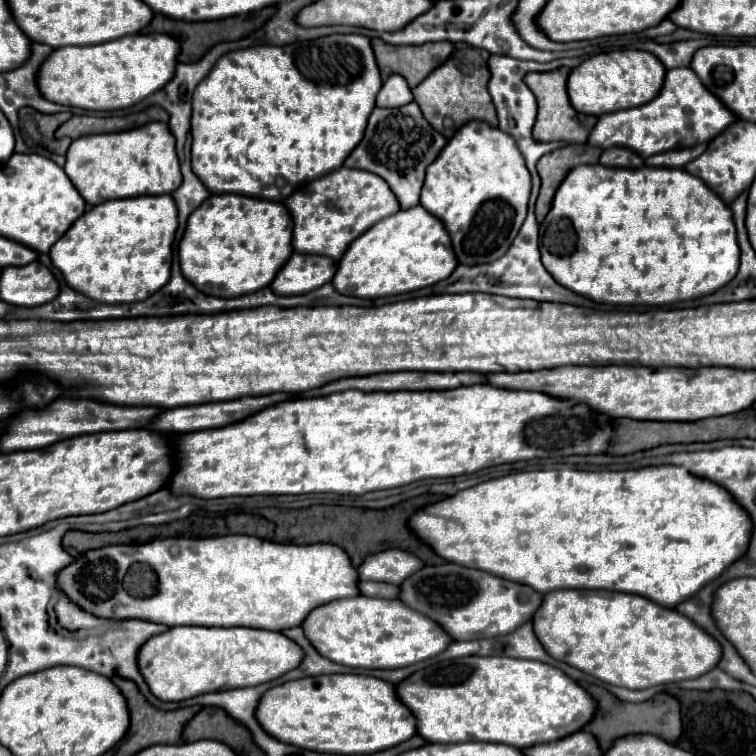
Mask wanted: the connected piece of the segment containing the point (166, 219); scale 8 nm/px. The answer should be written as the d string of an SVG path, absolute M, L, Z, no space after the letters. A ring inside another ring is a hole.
M171 194L161 196L139 196L125 200L107 200L91 210L87 210L53 246L51 260L61 270L67 284L81 294L105 302L105 304L121 304L121 302L141 302L161 290L171 276L171 254L173 240L177 232L177 206Z

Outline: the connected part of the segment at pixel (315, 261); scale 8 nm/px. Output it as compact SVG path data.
M295 252L275 276L271 288L283 296L307 294L331 282L335 272L337 272L337 262L333 258Z

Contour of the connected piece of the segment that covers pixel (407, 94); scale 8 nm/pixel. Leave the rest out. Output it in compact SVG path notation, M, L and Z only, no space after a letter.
M399 74L389 76L389 80L383 84L383 88L377 94L377 106L379 108L397 108L397 106L405 106L413 100L411 88L405 82L405 78L401 78Z

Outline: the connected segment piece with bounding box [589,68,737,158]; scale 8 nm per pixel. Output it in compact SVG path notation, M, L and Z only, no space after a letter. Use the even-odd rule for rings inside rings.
M673 68L667 70L663 88L651 102L639 108L603 114L589 136L589 144L601 146L603 150L625 146L641 154L641 158L649 158L659 152L711 142L711 138L721 134L733 122L737 122L737 116L733 116L731 110L701 84L691 68Z

